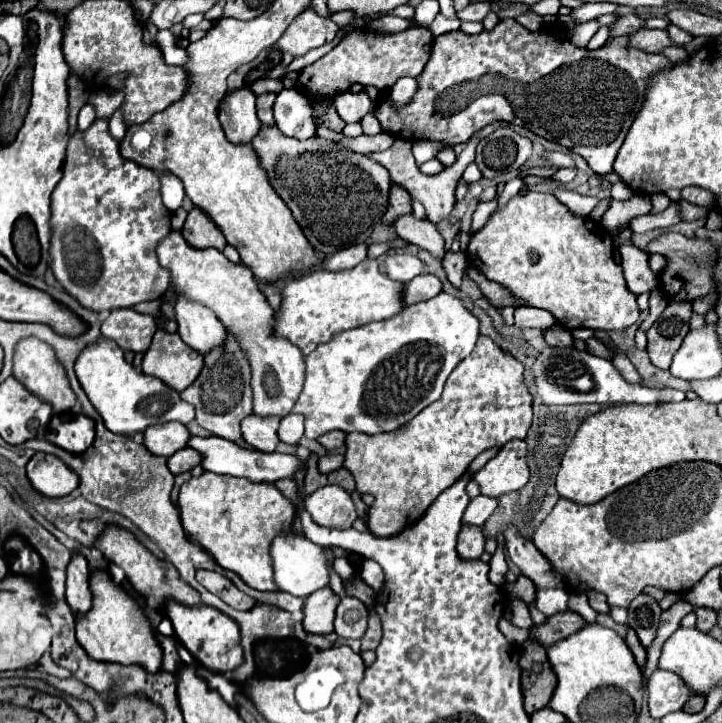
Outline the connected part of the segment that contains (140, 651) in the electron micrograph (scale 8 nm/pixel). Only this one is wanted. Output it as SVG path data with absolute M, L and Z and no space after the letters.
M91 570L91 590L95 590L93 606L83 618L77 618L77 640L93 660L141 664L149 672L161 670L161 646L153 634L151 622L137 600L117 582L107 570Z

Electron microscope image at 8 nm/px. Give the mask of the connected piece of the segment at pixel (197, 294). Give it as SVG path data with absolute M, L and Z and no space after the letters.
M173 230L157 246L159 264L169 270L169 286L175 290L175 298L191 298L215 312L229 334L241 344L251 364L251 386L253 386L253 412L257 416L285 416L291 412L297 396L303 388L305 358L299 348L275 334L275 314L263 296L253 270L245 264L235 264L221 250L215 248L193 248L187 244L179 230Z

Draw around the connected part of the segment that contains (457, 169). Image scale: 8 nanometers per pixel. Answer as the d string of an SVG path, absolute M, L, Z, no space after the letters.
M397 138L395 144L393 144L389 150L369 154L369 158L375 160L375 162L379 162L381 166L385 166L385 168L389 170L389 174L391 174L391 180L393 180L395 184L403 186L413 198L417 198L417 200L425 206L427 218L429 218L433 224L437 224L437 222L443 220L443 218L453 210L453 206L455 206L455 190L457 190L457 184L459 184L459 180L461 180L463 170L475 160L475 146L477 146L477 142L475 142L475 140L469 140L467 146L465 146L465 150L459 154L457 162L455 162L453 166L449 166L447 170L443 170L441 174L437 174L437 176L427 176L427 174L423 174L423 172L419 170L415 158L411 156L411 142L409 142L409 140L403 140L403 138Z

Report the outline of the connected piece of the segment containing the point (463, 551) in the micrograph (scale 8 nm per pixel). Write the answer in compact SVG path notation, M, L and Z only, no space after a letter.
M461 526L459 538L457 538L457 550L461 558L479 558L483 554L485 536L479 526Z

